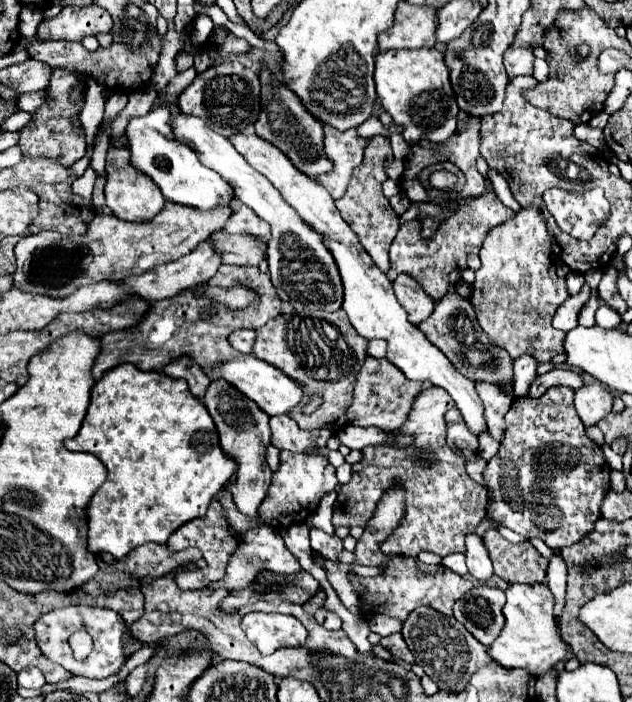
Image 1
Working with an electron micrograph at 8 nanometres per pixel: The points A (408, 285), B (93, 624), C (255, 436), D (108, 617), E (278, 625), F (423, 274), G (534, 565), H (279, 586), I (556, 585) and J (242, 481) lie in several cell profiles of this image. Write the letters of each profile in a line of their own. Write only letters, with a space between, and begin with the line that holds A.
A
B D
C J
E
F
G
H
I

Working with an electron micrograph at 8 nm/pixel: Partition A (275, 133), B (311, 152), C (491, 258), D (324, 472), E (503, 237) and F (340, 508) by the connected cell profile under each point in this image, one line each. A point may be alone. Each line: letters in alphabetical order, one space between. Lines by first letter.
A B
C E
D
F

